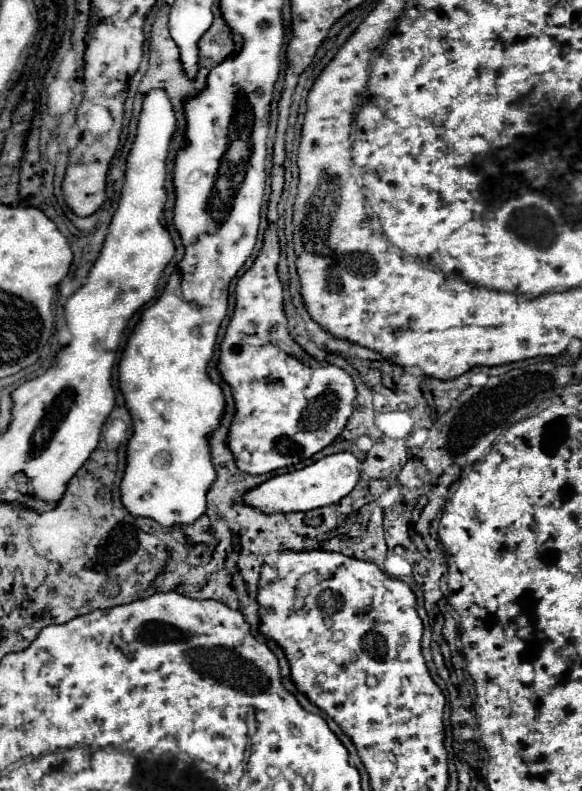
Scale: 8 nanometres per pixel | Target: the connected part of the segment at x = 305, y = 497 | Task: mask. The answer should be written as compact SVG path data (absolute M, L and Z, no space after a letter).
M334 453L328 455L304 469L290 471L284 475L276 475L262 483L260 487L246 493L244 501L252 507L258 507L264 513L290 513L290 511L310 511L316 507L326 507L338 503L346 497L358 483L358 459L352 453Z

